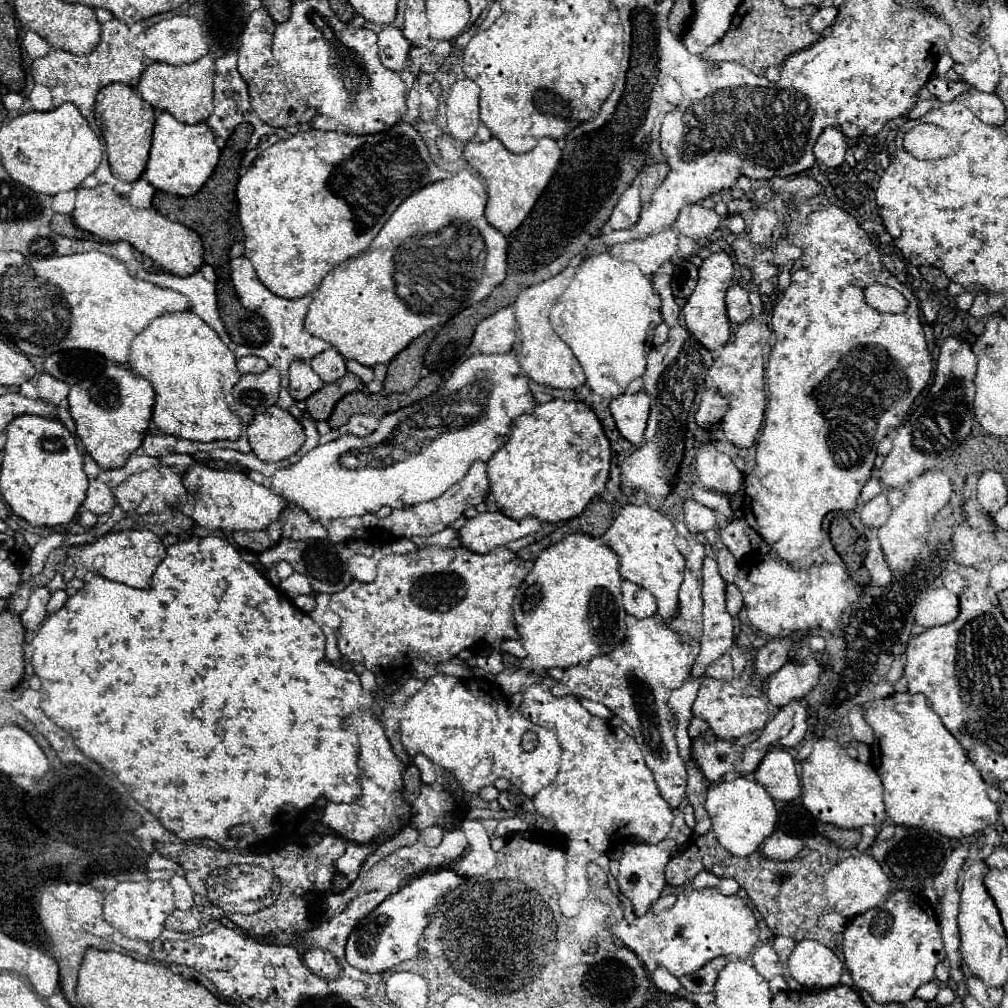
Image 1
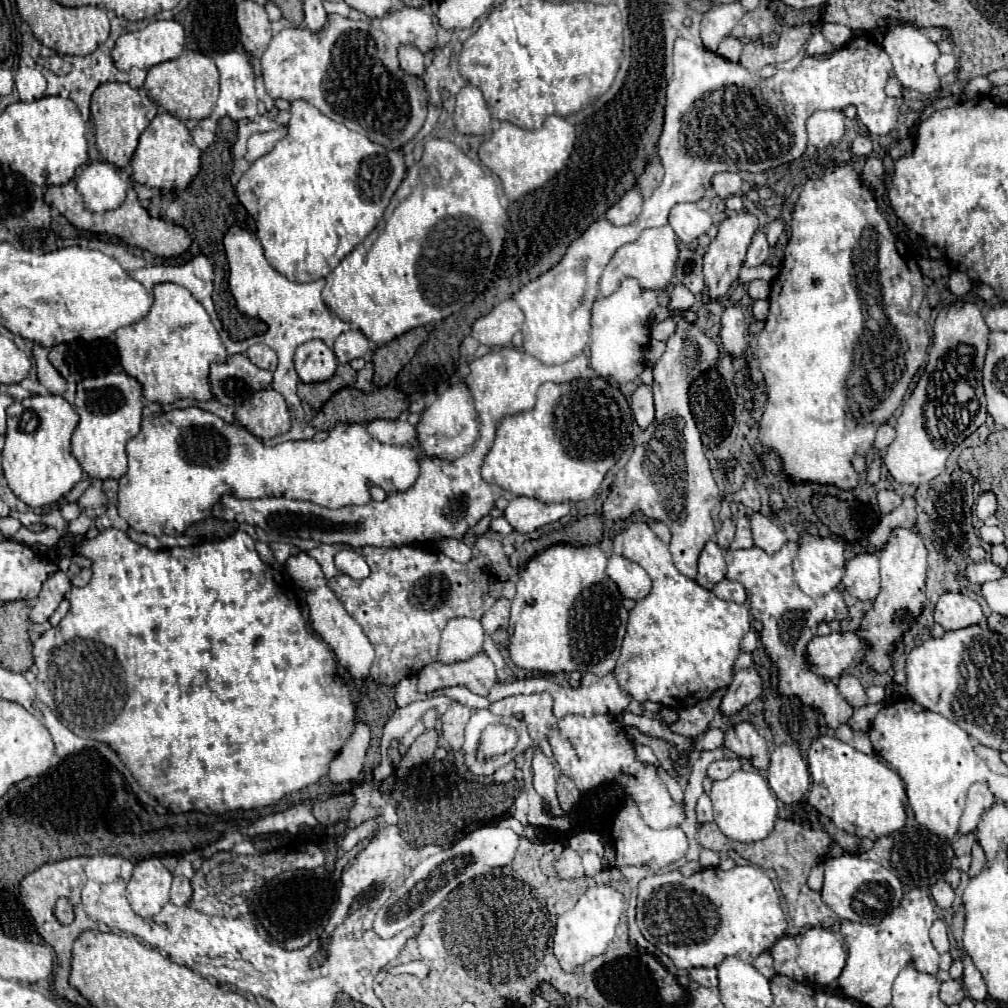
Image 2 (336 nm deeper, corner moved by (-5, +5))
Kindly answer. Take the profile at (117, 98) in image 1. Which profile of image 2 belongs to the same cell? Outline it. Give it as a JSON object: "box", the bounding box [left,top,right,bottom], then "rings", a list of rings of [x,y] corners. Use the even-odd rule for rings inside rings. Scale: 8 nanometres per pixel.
{"box":[91,82,157,168],"rings":[[[119,82],[101,84],[91,98],[91,120],[95,126],[95,144],[101,158],[119,168],[127,166],[137,148],[139,136],[155,118],[155,114],[157,114],[157,104],[151,102],[143,92],[131,88],[129,84],[119,84]]]}

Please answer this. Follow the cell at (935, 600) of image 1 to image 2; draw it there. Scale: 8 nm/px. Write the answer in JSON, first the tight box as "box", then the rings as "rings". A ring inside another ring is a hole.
{"box":[935,592,985,630],"rings":[[[947,592],[935,606],[935,622],[945,630],[959,630],[981,624],[985,620],[979,602],[961,592]]]}

